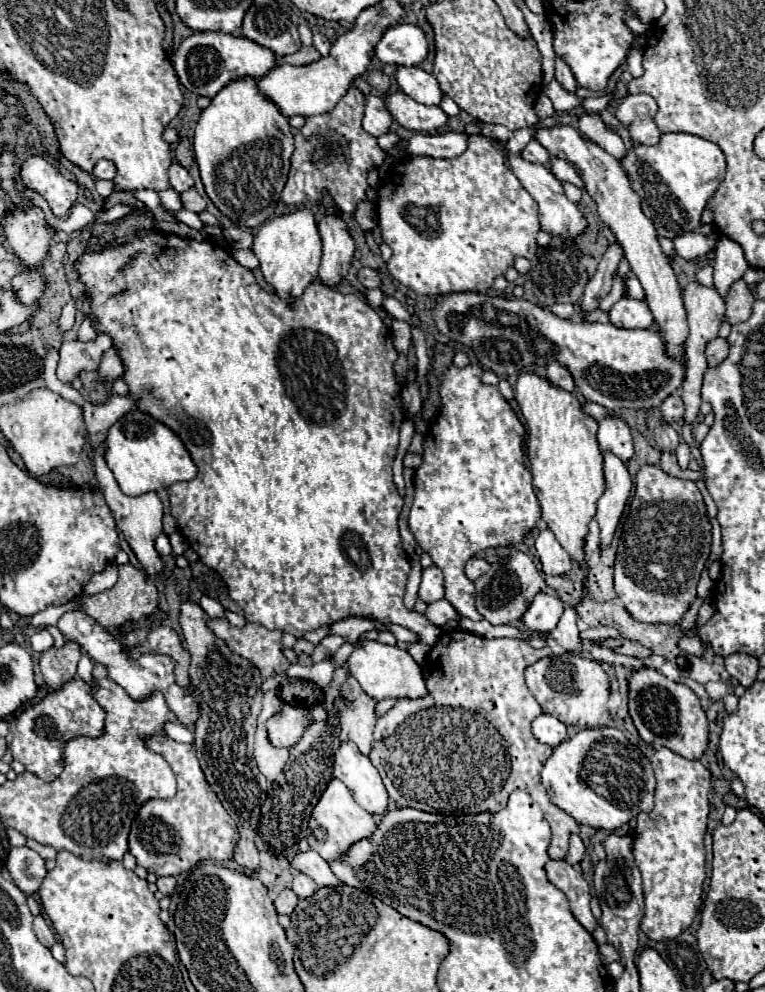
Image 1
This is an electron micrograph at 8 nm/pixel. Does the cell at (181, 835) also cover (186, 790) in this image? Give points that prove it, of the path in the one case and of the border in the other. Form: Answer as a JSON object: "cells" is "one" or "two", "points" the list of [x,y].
{"cells":"one","points":[[184,832]]}

